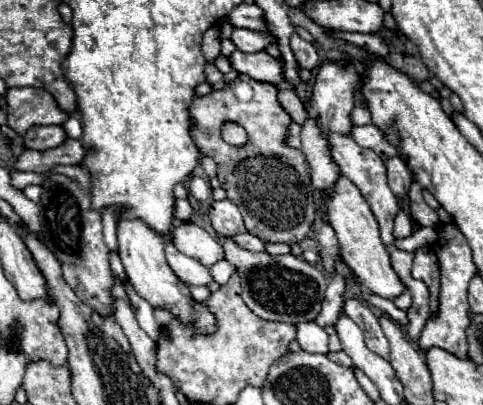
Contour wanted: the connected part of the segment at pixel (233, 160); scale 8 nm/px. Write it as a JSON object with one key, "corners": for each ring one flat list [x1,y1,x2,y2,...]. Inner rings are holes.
{"corners":[[244,74,238,78,252,86,254,98,240,102,230,86,196,98,190,106,190,114,196,120,192,136,200,152,216,160,220,184,228,192,228,200,240,208,248,232,260,236,264,242,300,242,316,220,316,198,308,176,308,162,302,150,286,146,292,120,278,102,278,88],[226,120,234,120,246,130,248,142,244,146,230,146,222,140,220,128]]}

